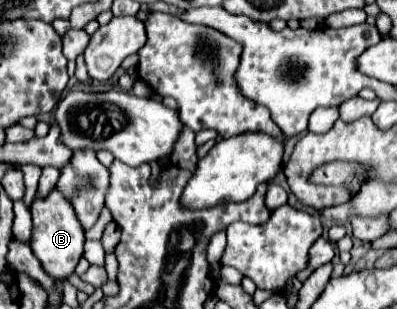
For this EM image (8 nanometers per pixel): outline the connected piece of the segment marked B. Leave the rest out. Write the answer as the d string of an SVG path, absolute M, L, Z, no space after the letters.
M54 189L46 199L38 199L30 205L32 213L32 239L30 249L44 267L46 275L52 279L66 279L74 273L74 267L78 265L78 259L82 255L84 245L84 229L80 227L74 209L68 205L68 201L62 197L58 189Z

